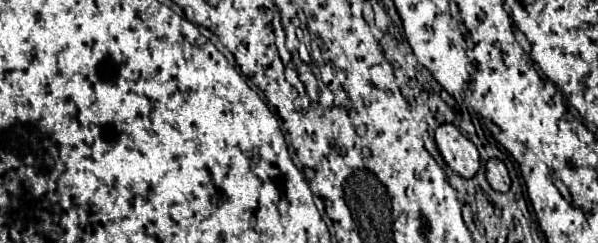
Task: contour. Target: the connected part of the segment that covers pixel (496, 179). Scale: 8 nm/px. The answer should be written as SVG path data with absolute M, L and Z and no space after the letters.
M499 159L487 161L487 181L489 181L489 185L491 185L495 191L501 191L501 193L509 191L511 179L509 179L507 167L505 167Z

